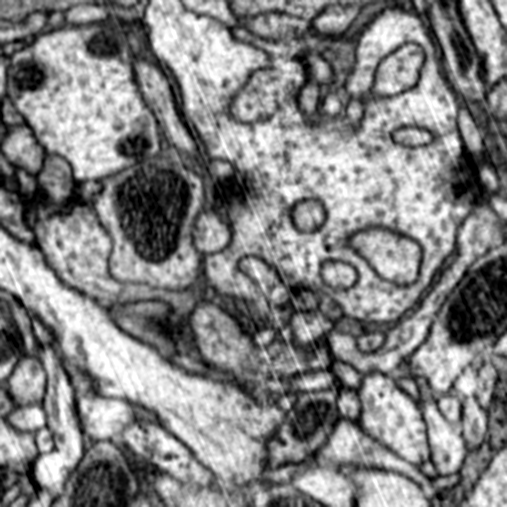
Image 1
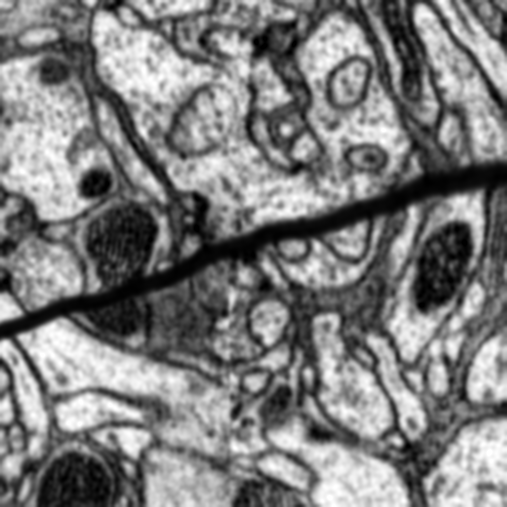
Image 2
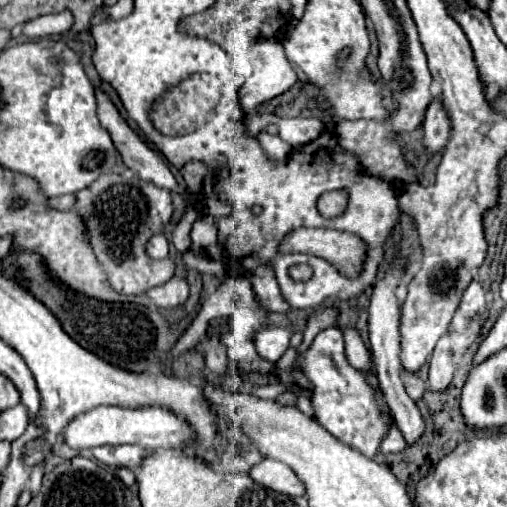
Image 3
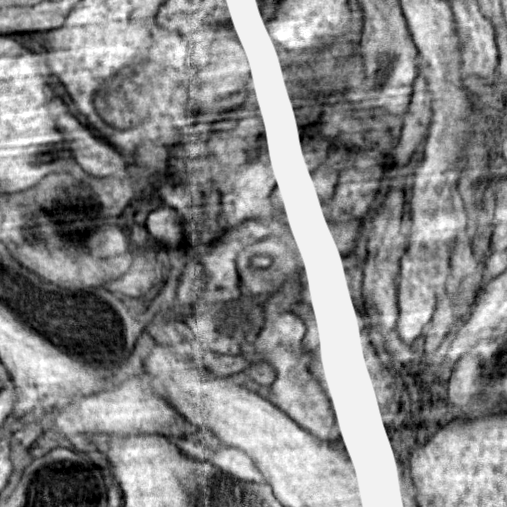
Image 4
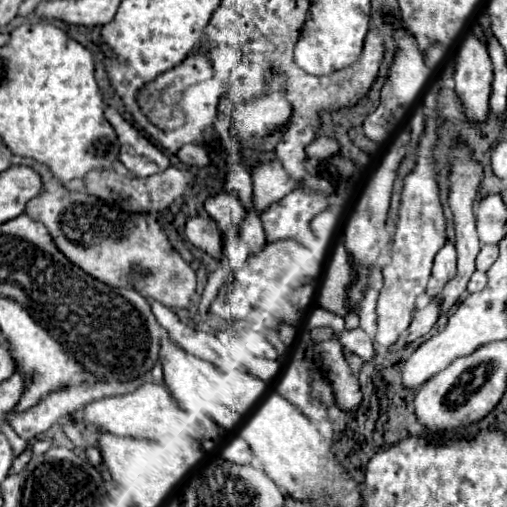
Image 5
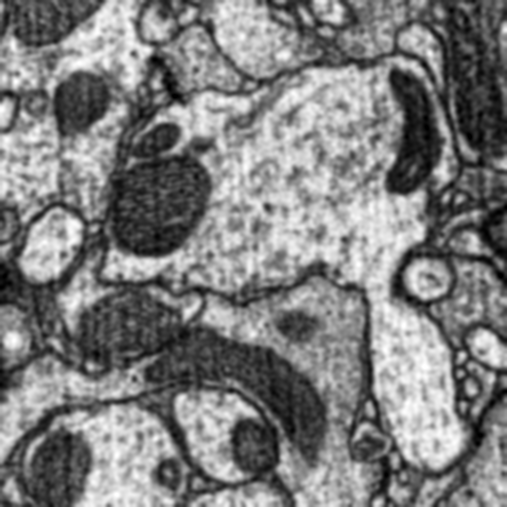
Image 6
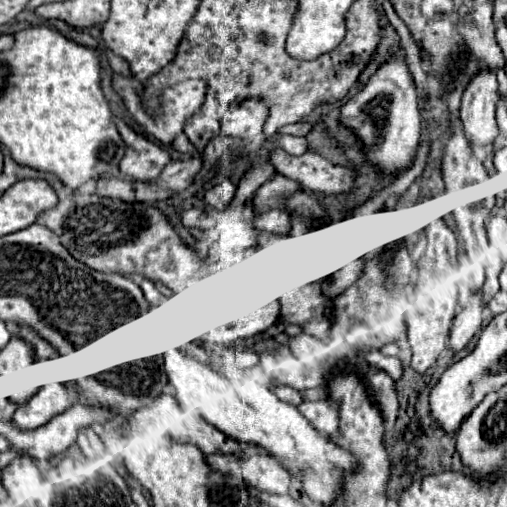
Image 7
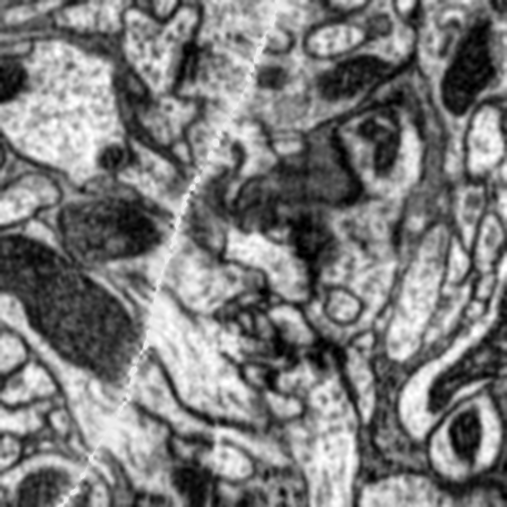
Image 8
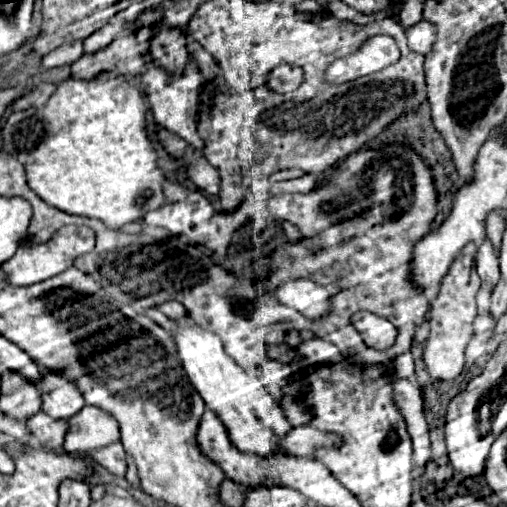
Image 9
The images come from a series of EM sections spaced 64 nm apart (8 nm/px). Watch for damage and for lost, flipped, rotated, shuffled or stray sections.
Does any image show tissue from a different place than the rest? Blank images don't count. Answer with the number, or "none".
6

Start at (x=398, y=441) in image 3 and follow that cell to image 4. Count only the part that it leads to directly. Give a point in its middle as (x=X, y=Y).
(x=388, y=399)

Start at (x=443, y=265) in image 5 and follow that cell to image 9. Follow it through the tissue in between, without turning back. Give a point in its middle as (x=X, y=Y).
(x=487, y=266)

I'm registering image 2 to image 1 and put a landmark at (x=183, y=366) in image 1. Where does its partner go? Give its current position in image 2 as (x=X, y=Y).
(x=146, y=358)

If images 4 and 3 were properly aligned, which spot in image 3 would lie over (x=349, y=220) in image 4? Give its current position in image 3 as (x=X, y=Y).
(x=358, y=244)

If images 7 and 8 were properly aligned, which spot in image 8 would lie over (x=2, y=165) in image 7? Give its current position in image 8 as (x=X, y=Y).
(x=0, y=159)

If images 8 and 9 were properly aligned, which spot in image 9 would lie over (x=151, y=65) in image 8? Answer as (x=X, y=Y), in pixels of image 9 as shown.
(x=168, y=102)

